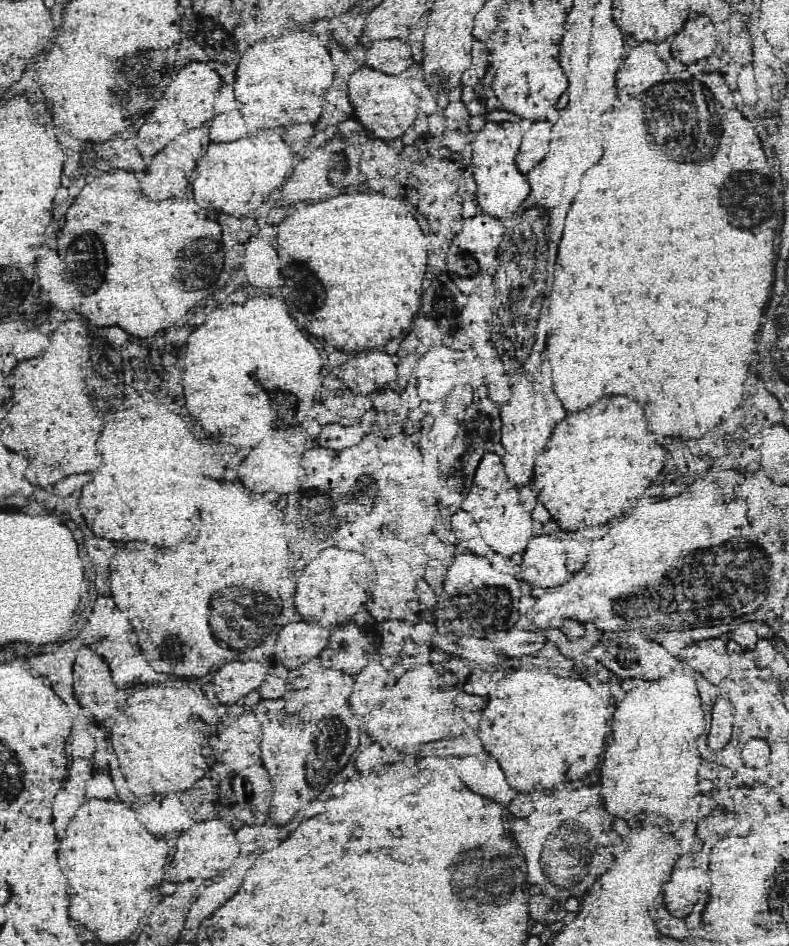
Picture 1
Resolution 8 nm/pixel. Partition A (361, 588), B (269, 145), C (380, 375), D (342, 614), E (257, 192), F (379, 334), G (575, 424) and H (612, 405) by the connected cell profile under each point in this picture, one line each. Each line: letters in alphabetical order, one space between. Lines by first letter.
A D
B E
C
F
G H

